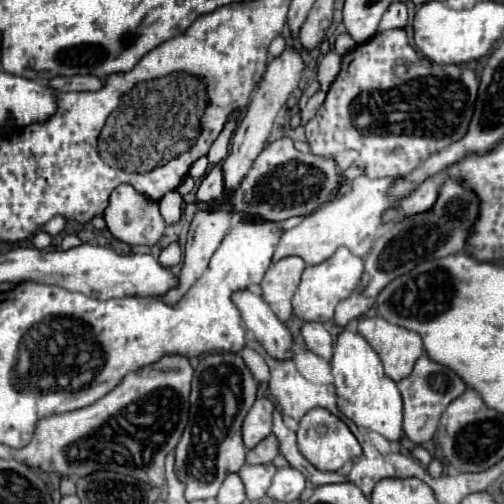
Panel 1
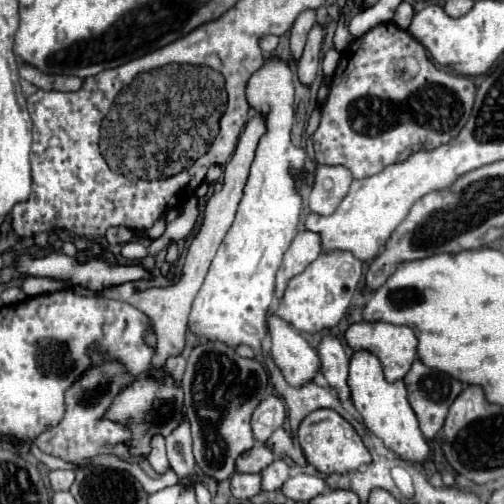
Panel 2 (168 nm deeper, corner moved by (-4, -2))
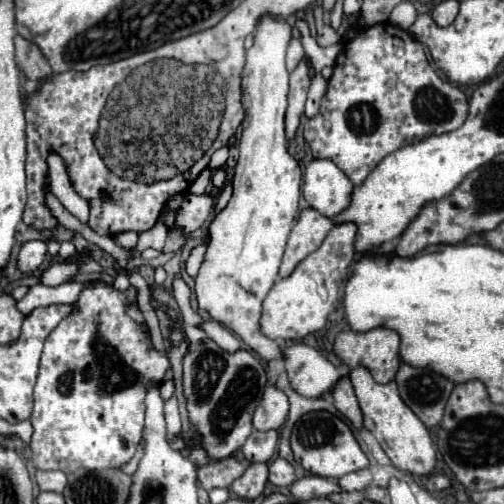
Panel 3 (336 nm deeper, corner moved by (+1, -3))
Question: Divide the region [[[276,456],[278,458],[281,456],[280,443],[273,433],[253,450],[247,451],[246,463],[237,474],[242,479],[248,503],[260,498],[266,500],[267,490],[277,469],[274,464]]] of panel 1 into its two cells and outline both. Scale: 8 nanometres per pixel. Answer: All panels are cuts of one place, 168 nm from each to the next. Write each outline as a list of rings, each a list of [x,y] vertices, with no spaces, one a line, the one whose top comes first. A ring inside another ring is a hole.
[[[270,433],[266,439],[262,440],[253,450],[246,453],[246,463],[252,465],[271,464],[276,462],[274,458],[280,458],[280,443],[275,434]]]
[[[274,463],[263,465],[243,464],[237,474],[242,479],[248,503],[251,503],[251,500],[260,500],[260,498],[266,500],[267,490],[276,469],[277,466]]]

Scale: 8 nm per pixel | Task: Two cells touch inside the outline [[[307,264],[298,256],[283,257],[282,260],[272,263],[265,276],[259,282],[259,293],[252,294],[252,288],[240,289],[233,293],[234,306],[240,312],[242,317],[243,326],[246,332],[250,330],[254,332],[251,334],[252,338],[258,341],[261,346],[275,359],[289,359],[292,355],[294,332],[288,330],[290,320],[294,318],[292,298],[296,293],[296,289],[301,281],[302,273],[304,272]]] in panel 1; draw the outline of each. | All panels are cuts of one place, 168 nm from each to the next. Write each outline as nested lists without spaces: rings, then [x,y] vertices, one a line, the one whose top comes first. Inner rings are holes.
[[[298,256],[283,257],[272,263],[259,282],[259,293],[278,320],[290,324],[294,318],[292,298],[307,264]]]
[[[252,288],[240,289],[233,293],[234,306],[240,312],[246,332],[275,359],[289,359],[292,355],[294,332],[288,330],[290,324],[276,317],[270,306],[260,295],[252,294]]]

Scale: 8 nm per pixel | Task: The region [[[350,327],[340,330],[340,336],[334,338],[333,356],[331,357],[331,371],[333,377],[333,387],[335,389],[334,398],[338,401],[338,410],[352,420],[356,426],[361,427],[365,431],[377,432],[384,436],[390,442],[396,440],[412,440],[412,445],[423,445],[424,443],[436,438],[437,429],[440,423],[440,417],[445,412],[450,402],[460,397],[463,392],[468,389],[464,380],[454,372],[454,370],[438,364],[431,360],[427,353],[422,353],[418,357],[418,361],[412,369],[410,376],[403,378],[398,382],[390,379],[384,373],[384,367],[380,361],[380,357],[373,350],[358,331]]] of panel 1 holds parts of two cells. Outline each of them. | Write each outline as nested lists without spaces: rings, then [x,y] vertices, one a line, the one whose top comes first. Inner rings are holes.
[[[350,329],[340,330],[340,336],[335,336],[330,361],[338,410],[365,431],[377,432],[390,442],[404,440],[403,401],[397,382],[384,373],[380,357],[367,340],[357,330],[352,329],[350,332]]]
[[[422,353],[412,369],[410,376],[397,382],[398,391],[403,401],[403,437],[412,440],[412,445],[423,445],[436,438],[440,417],[450,402],[460,397],[468,389],[464,380],[454,370],[431,360],[427,353]]]

